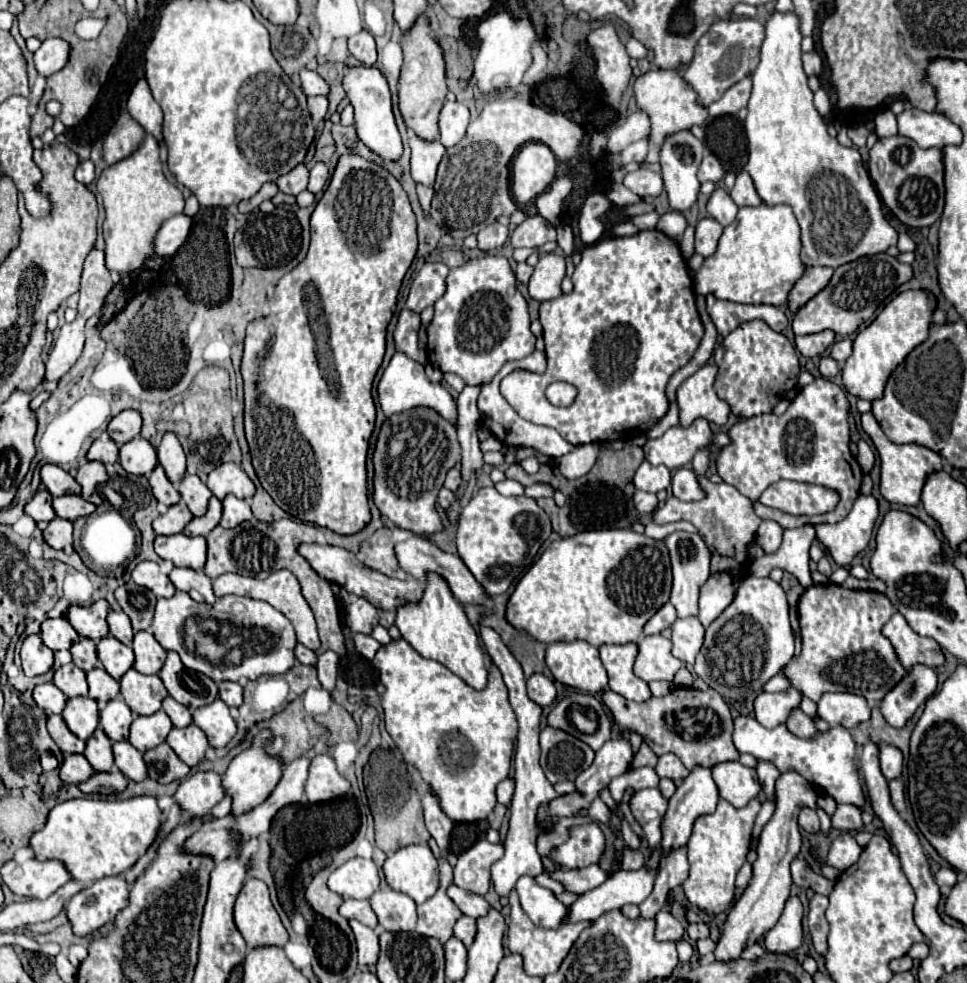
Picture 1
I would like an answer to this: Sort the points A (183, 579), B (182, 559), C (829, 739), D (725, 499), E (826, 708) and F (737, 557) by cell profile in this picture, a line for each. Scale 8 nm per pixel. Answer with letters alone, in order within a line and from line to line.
A
B
C
D F
E

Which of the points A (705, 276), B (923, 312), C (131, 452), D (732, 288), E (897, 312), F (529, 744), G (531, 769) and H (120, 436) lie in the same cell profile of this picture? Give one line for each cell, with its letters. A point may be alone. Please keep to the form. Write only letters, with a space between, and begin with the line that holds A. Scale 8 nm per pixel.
A D
B E
C
F G
H

